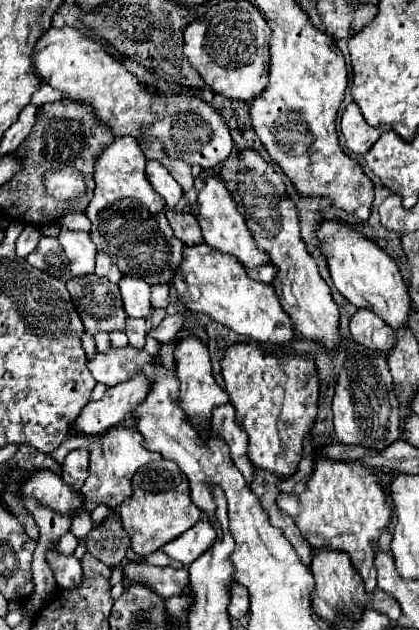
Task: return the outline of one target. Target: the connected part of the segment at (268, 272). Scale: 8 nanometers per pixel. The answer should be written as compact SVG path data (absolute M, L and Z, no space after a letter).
M266 264L264 268L254 268L254 270L248 270L248 276L250 276L252 280L266 282L266 284L272 284L272 280L276 278L276 266L272 266L272 264Z

